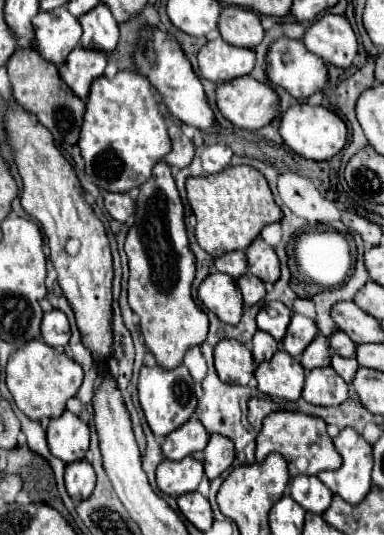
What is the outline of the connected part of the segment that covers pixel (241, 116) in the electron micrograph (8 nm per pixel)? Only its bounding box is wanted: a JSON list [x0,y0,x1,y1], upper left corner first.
[216,76,280,130]

